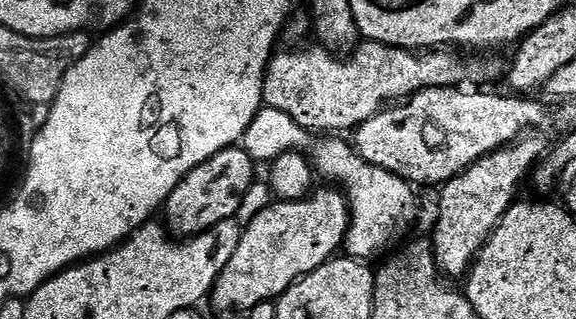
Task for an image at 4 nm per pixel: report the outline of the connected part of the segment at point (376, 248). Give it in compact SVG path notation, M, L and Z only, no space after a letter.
M329 137L317 151L315 171L318 176L330 179L330 184L339 185L351 208L349 232L345 238L344 250L348 258L362 261L373 261L376 255L384 256L396 239L404 240L409 226L417 219L417 195L414 184L401 179L395 173L387 173L387 169L379 169L363 157L359 157L357 148L352 142L341 137Z

